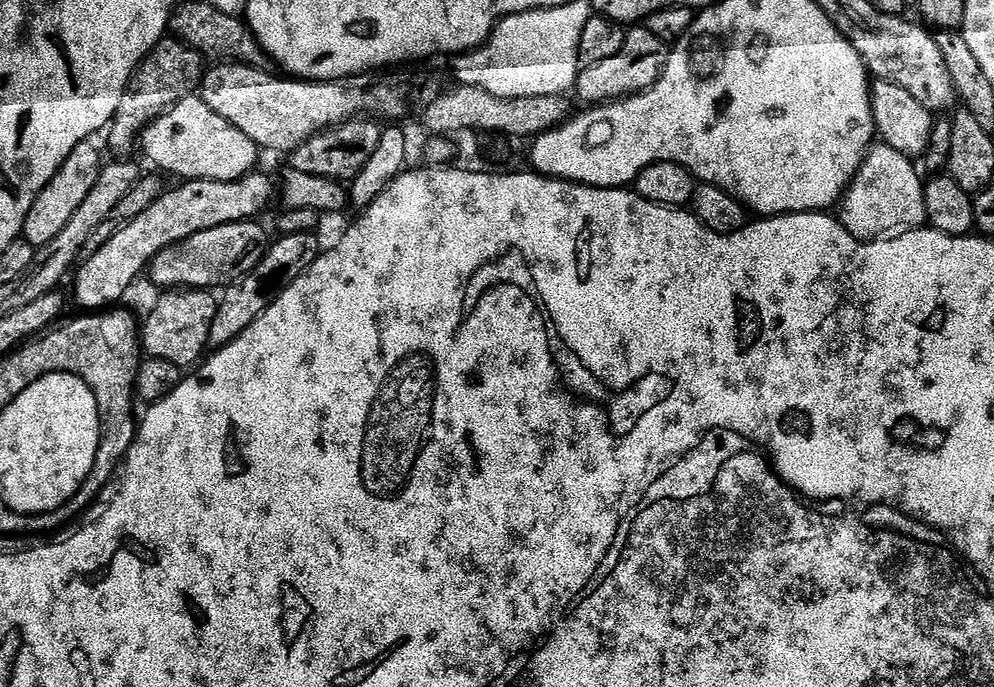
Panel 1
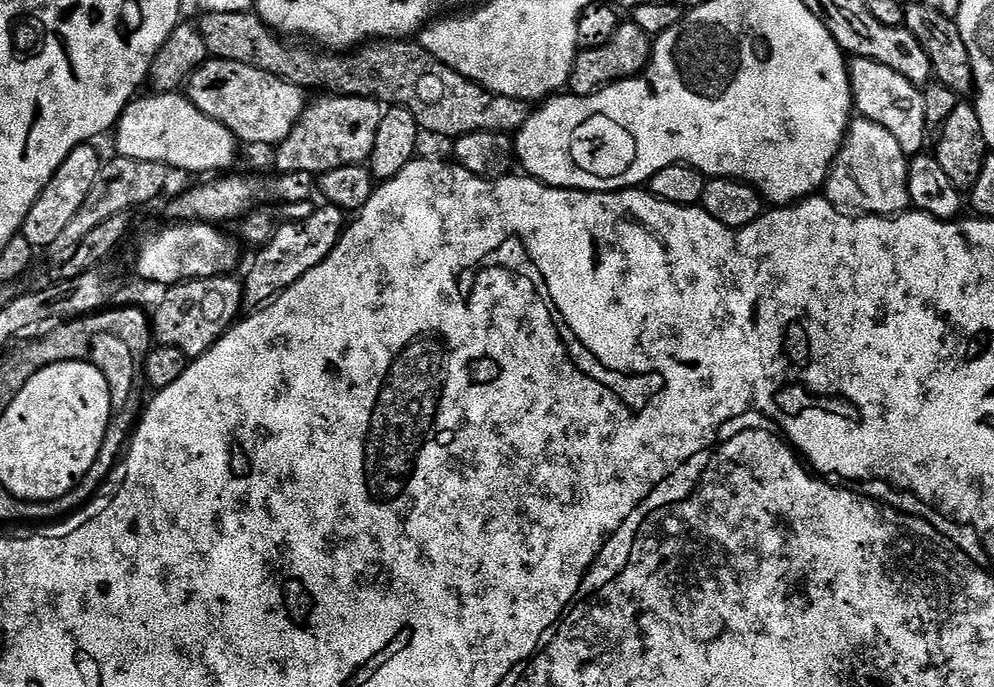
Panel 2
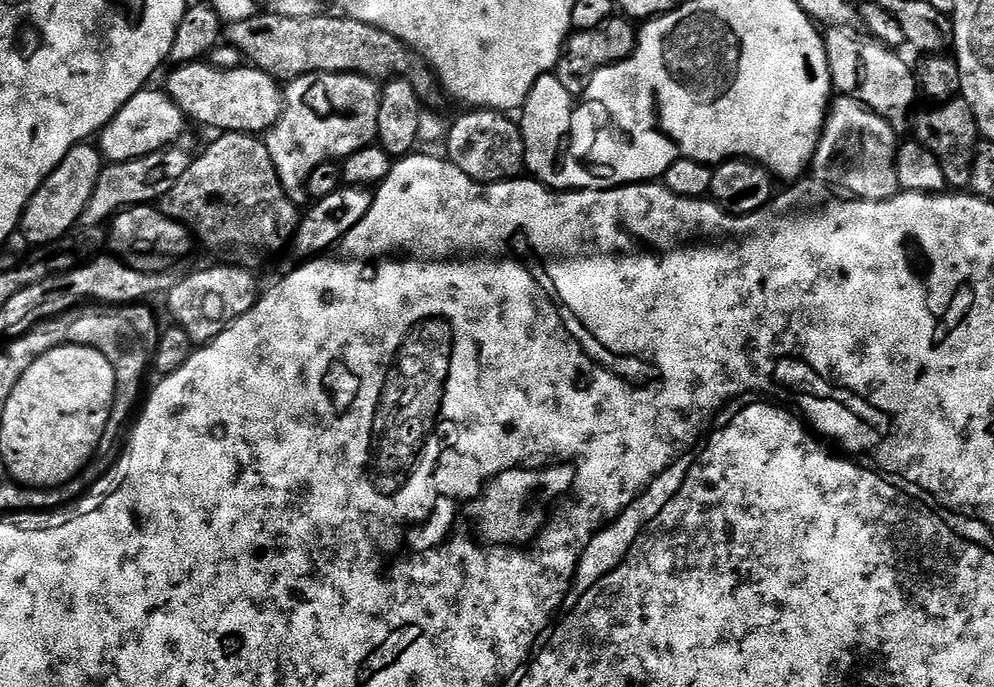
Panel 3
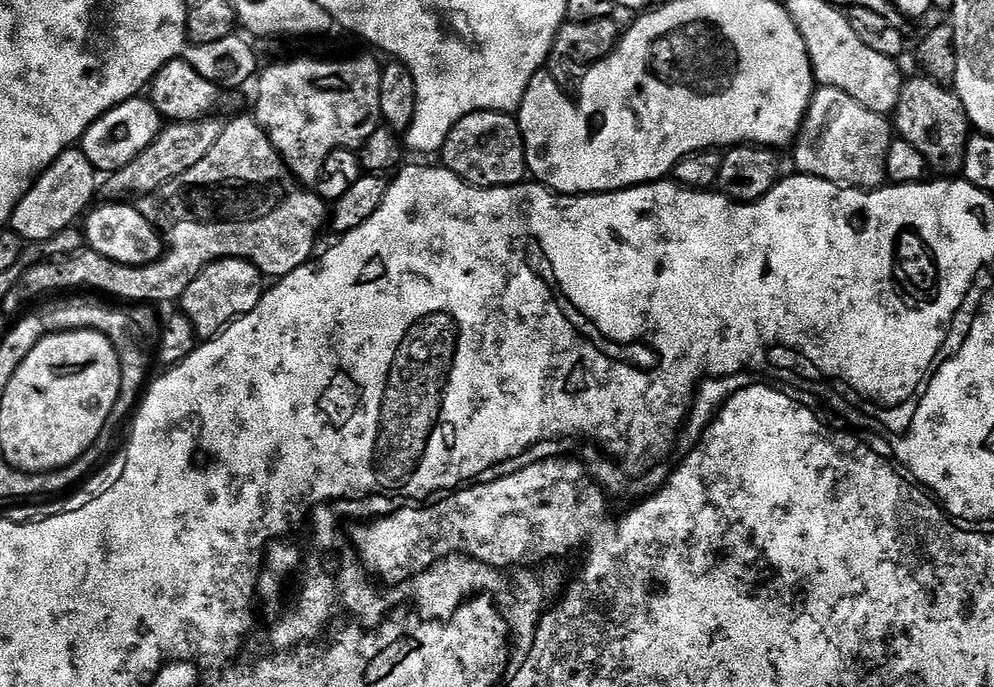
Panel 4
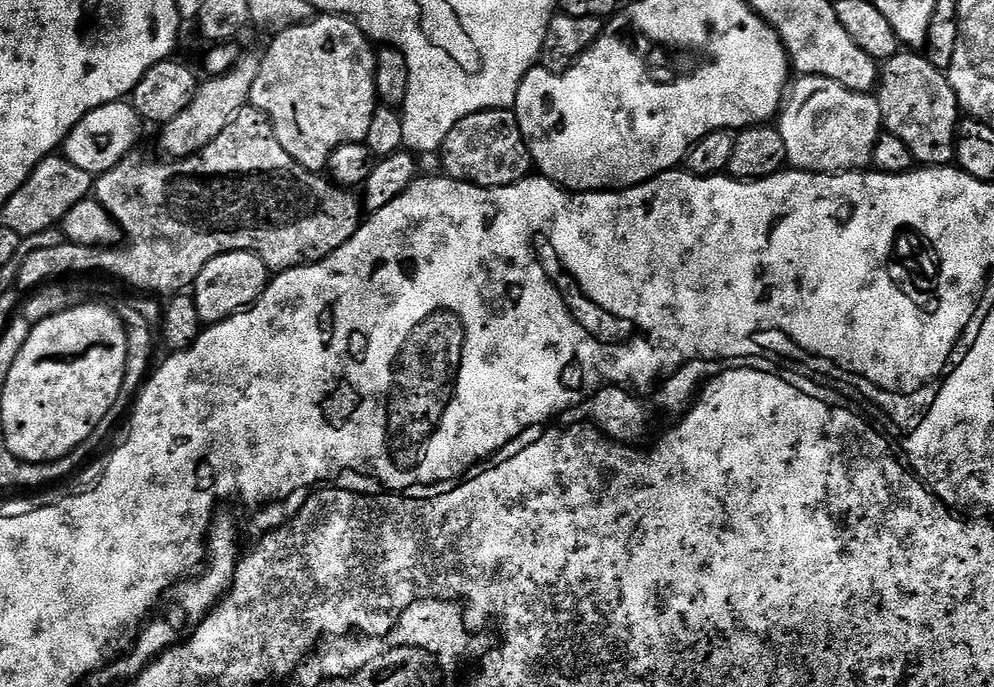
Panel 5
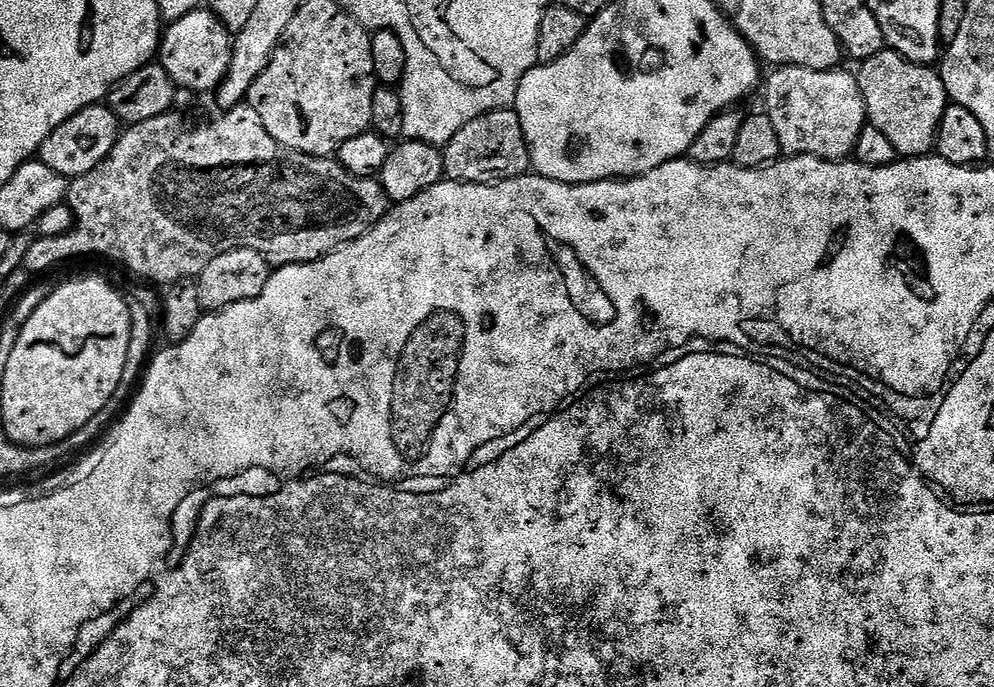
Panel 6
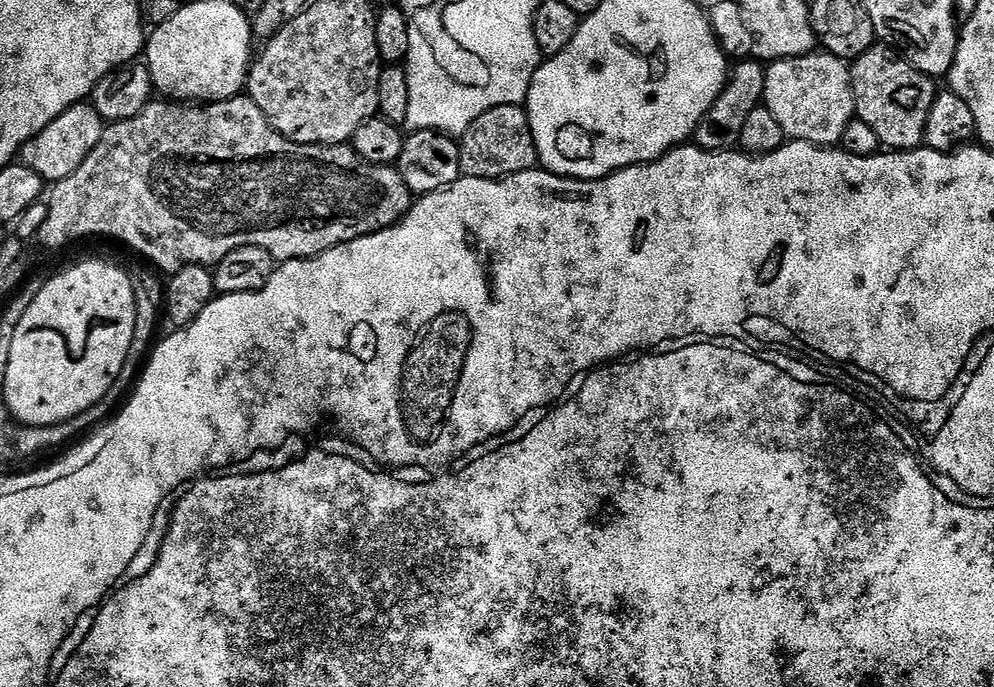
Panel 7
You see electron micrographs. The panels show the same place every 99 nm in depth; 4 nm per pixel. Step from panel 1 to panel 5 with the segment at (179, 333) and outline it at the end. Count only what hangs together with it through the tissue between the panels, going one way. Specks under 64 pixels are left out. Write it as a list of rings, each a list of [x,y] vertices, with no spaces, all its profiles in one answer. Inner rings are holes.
[[[223,252],[218,258],[206,262],[202,274],[198,274],[190,295],[198,306],[201,325],[220,324],[251,308],[270,283],[270,270],[261,256],[254,252]]]

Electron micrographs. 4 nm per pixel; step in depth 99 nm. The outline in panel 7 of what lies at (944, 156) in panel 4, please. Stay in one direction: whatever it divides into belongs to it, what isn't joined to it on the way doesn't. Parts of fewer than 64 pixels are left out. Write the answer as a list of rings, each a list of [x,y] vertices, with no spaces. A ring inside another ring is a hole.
[[[873,46],[859,58],[851,61],[852,89],[856,99],[856,115],[888,150],[911,150],[924,144],[926,118],[938,91],[937,81],[920,72],[903,58],[891,60],[893,49]]]

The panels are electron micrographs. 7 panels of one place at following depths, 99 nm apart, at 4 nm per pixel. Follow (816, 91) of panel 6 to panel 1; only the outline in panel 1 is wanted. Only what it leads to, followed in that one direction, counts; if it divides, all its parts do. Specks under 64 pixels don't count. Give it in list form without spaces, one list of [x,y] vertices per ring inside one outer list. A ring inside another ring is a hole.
[[[885,143],[873,147],[864,157],[862,166],[853,176],[852,183],[848,185],[848,190],[844,193],[842,203],[838,208],[840,223],[855,240],[867,242],[884,238],[889,234],[899,233],[901,230],[921,227],[927,221],[926,198],[924,197],[925,181],[920,180],[920,176],[922,177],[921,169],[917,165],[916,169],[912,164],[915,163],[909,157],[898,154],[898,150],[894,150],[889,144]]]

